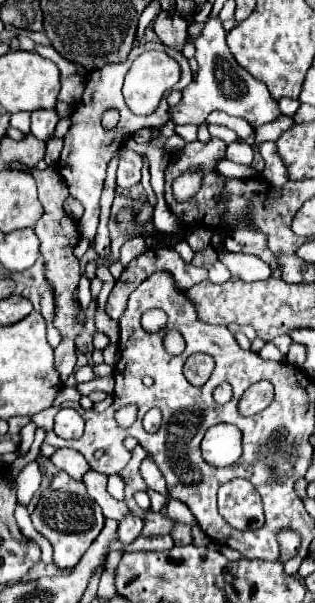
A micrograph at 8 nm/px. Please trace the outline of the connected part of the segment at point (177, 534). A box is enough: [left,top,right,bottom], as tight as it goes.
[170,524,192,546]

